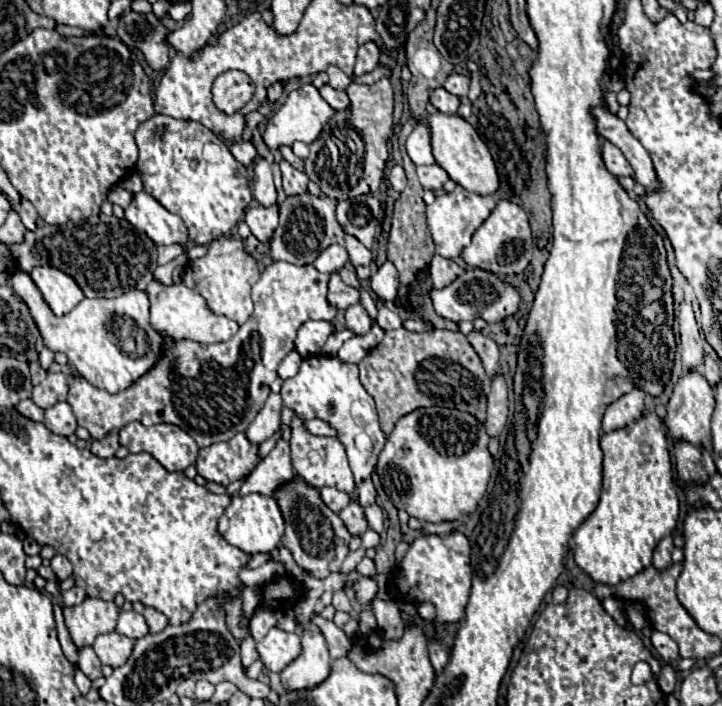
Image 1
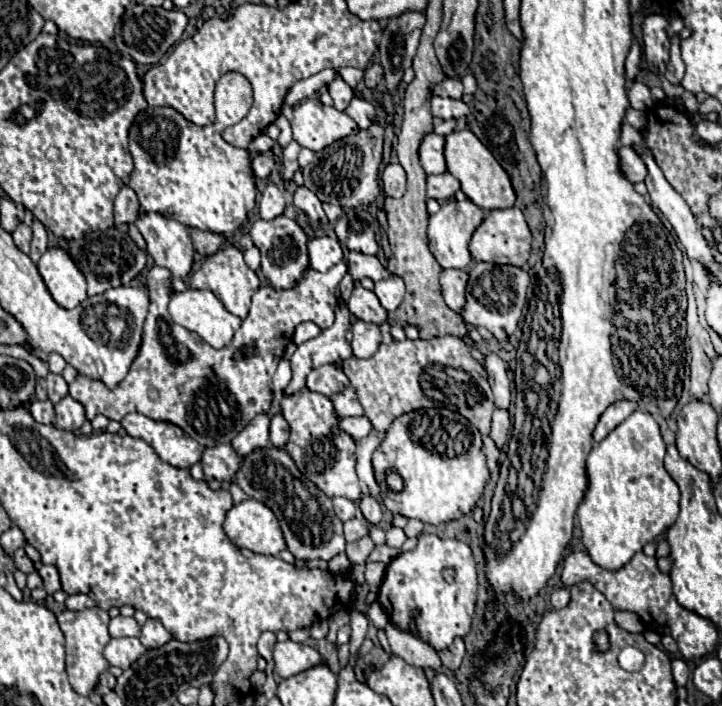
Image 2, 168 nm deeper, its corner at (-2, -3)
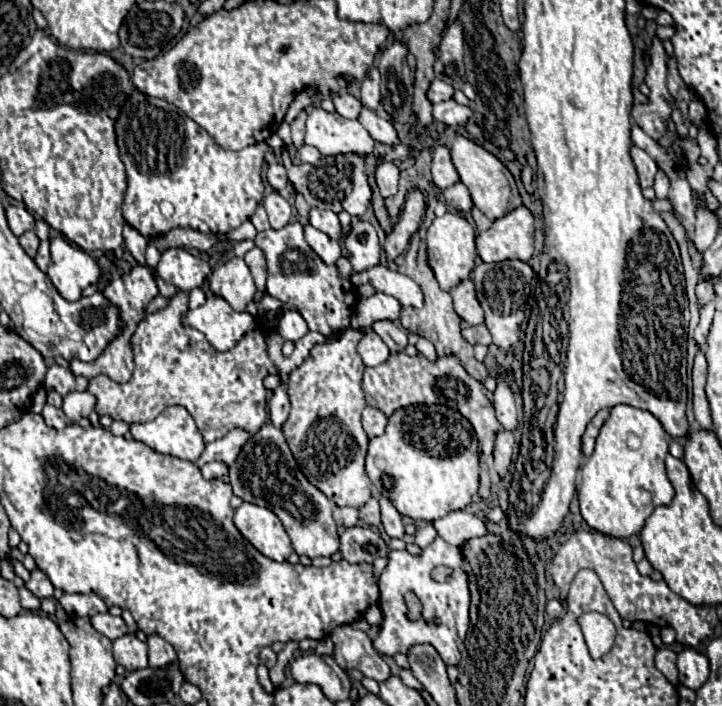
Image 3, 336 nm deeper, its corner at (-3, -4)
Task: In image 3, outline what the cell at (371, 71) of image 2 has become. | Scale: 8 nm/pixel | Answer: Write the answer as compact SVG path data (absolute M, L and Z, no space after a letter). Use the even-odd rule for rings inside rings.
M371 68L367 78L361 84L361 104L369 110L377 110L381 104L381 94L379 94L379 72L377 68Z

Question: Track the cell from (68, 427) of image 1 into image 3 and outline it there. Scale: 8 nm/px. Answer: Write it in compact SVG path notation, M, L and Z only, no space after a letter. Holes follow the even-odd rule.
M71 392L65 396L63 400L63 412L73 420L77 422L79 418L83 416L89 416L95 408L95 396L91 392Z

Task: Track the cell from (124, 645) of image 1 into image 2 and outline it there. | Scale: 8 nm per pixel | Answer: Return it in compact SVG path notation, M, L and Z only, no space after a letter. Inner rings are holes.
M124 637L124 639L110 639L102 655L110 665L128 669L144 651L146 647L136 637Z

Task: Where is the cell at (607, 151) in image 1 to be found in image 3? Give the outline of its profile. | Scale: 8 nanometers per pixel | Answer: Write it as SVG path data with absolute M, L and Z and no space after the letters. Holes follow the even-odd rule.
M631 146L631 158L633 158L633 162L635 162L641 188L653 186L653 178L655 178L655 172L657 172L655 160L653 160L645 150L641 150L641 148L637 148L637 146Z

